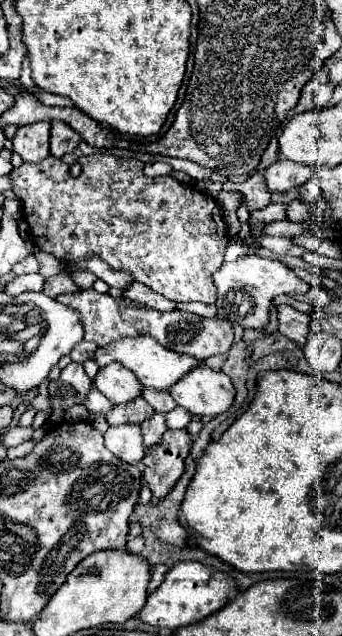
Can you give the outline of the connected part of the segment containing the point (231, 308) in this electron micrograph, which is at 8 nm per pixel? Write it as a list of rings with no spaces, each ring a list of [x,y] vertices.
[[[258,255],[240,257],[232,263],[224,263],[218,273],[214,273],[214,285],[218,289],[218,319],[228,319],[230,323],[238,323],[242,327],[264,329],[268,325],[272,299],[278,295],[294,295],[306,293],[310,285],[302,281],[292,269],[274,259],[264,259]]]

